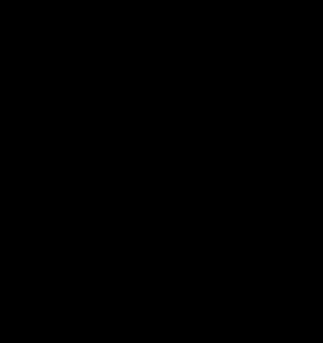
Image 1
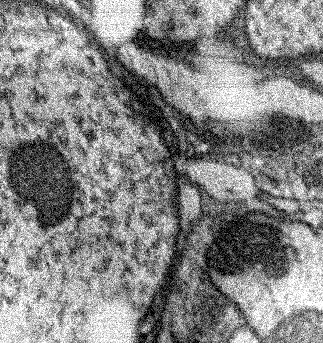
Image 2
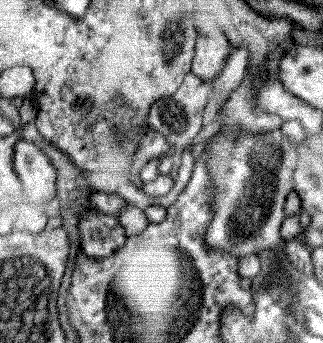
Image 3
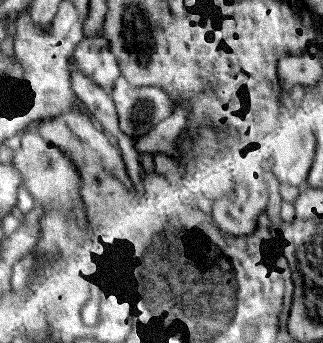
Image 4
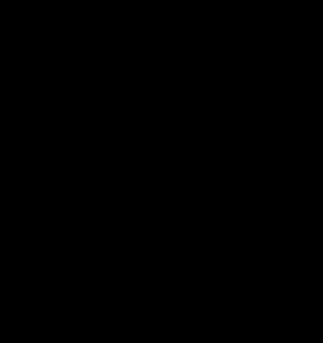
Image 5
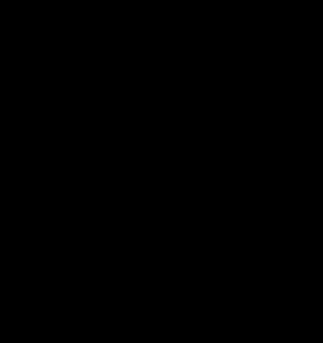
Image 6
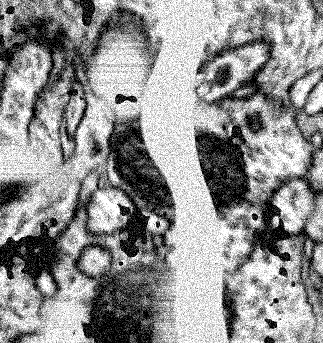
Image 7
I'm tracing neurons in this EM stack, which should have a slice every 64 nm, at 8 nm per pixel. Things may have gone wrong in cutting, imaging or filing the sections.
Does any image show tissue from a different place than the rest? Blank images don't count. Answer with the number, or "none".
2

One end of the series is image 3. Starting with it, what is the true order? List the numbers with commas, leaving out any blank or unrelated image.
3, 4, 7

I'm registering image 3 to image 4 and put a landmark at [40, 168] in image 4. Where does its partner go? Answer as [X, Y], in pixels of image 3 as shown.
[276, 164]

